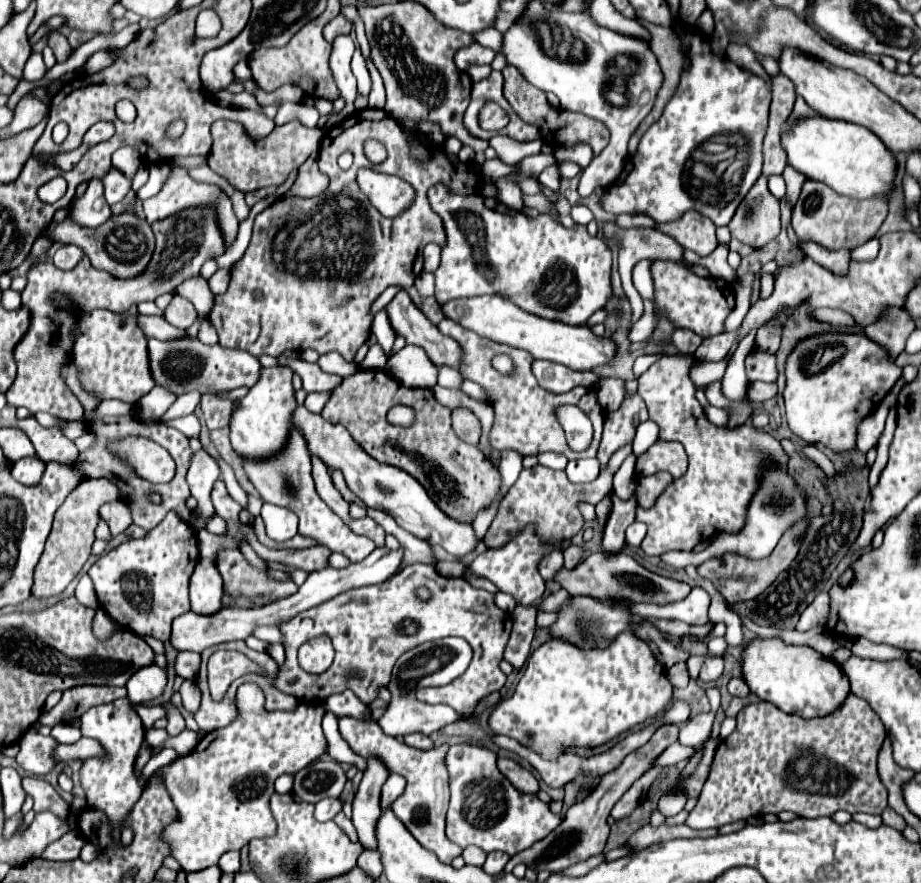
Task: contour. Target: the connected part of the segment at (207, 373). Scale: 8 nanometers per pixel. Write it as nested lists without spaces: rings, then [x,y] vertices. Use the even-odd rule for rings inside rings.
[[[178,337],[170,341],[148,339],[148,363],[156,385],[166,387],[176,397],[198,391],[200,395],[216,395],[238,387],[252,387],[258,381],[260,363],[242,349],[226,349],[220,345],[204,345],[198,337]]]

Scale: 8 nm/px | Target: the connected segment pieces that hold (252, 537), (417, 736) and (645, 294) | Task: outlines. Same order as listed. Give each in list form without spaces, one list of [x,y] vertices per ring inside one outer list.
[[[242,526],[241,530],[254,551],[266,559],[266,561],[278,561],[278,563],[286,563],[292,567],[300,567],[308,573],[320,571],[326,567],[326,561],[330,557],[330,549],[326,547],[310,547],[310,549],[302,549],[302,551],[292,551],[292,549],[268,549],[264,545],[260,545],[253,527]]]
[[[412,733],[412,735],[406,735],[404,737],[404,743],[410,745],[410,747],[418,747],[418,749],[432,749],[434,743],[428,735],[422,735],[422,733]]]
[[[640,261],[634,267],[634,287],[642,295],[642,299],[652,299],[654,297],[654,285],[650,277],[650,261]]]

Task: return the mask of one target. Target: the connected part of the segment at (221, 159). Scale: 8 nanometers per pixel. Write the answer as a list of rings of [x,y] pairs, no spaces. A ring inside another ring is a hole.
[[[220,119],[212,125],[214,145],[208,155],[210,169],[242,193],[250,193],[260,187],[278,187],[286,181],[292,169],[298,169],[310,157],[310,153],[320,147],[322,135],[322,129],[308,129],[300,121],[292,121],[282,127],[276,127],[268,137],[256,141],[246,133],[240,123]]]

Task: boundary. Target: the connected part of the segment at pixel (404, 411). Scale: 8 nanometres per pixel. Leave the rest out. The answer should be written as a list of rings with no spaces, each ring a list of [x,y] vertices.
[[[396,405],[394,409],[390,409],[388,413],[388,421],[394,423],[394,425],[410,425],[414,419],[414,411],[410,407],[402,407],[402,405]]]

